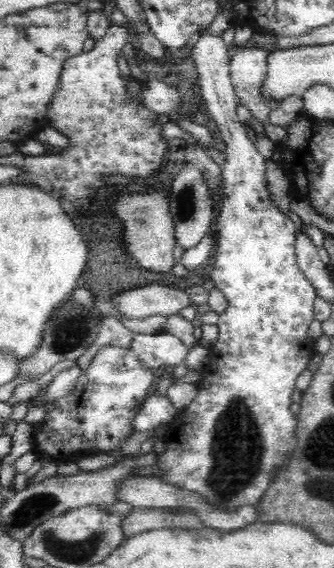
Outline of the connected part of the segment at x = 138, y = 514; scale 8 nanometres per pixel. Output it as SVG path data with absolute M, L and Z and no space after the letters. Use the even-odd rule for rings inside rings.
M134 508L124 517L124 540L138 533L152 529L195 527L199 523L197 517L193 517L191 512L186 514L173 514L163 508Z

